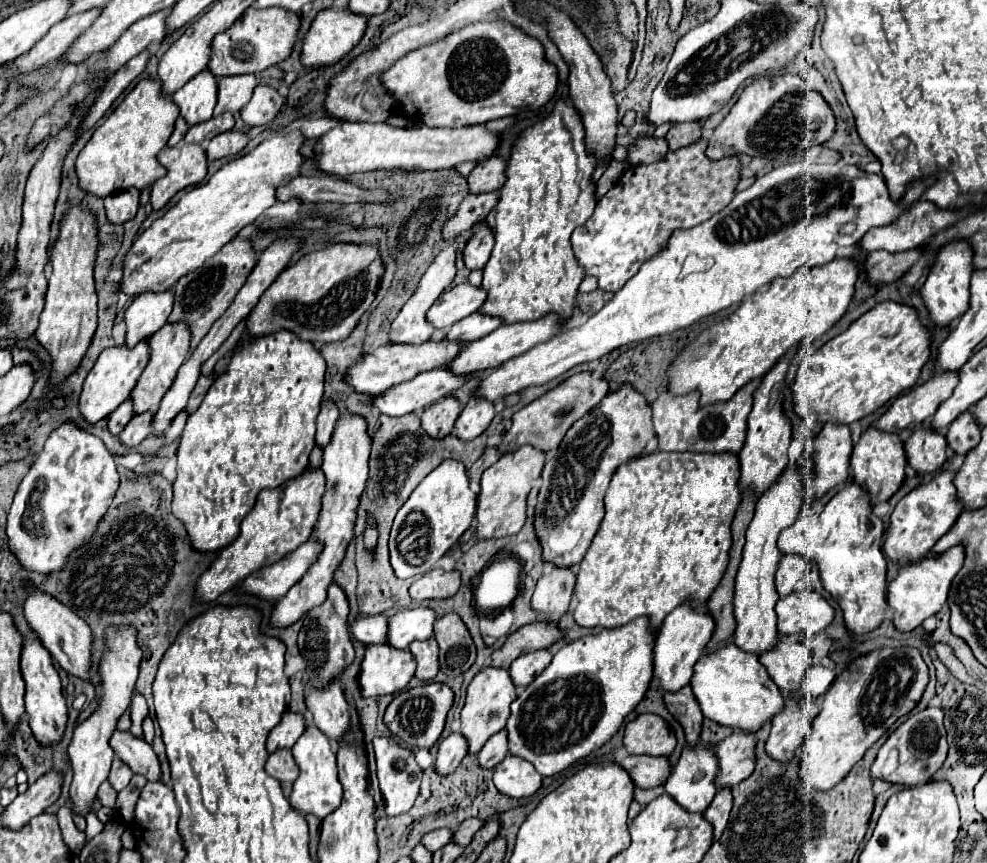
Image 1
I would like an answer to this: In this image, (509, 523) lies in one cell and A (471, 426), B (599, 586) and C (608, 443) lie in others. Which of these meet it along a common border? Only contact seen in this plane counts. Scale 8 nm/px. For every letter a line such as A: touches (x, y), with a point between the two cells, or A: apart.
A: apart
B: apart
C: touches (542, 468)

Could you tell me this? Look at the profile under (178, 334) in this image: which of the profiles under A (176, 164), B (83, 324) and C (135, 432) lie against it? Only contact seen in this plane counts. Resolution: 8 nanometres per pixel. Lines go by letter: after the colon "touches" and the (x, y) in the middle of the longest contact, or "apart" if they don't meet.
A: apart
B: apart
C: touches (144, 411)

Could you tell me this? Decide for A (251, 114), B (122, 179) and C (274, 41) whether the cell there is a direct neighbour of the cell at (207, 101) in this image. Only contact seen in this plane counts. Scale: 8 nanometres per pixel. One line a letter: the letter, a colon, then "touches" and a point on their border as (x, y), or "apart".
A: apart
B: touches (176, 105)
C: touches (212, 74)

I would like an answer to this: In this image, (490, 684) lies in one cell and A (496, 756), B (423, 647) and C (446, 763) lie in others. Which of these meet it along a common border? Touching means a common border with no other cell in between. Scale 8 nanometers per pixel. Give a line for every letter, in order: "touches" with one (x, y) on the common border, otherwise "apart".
A: touches (490, 737)
B: apart
C: touches (466, 739)

